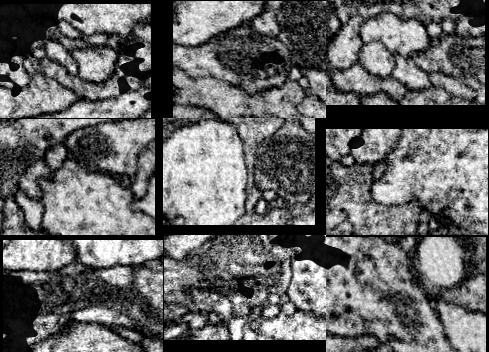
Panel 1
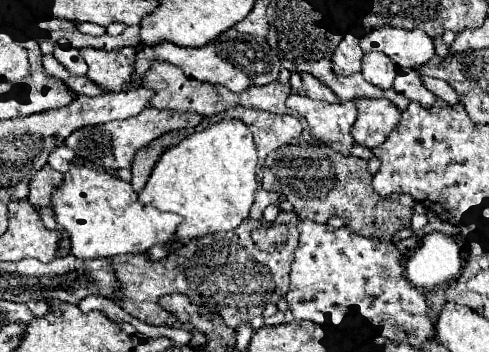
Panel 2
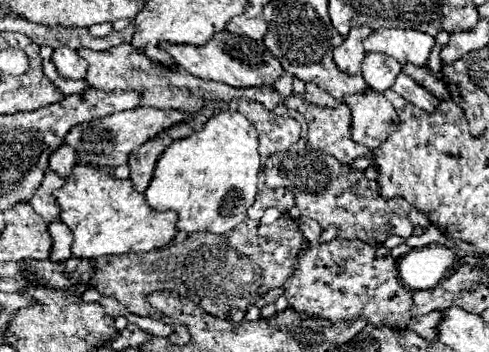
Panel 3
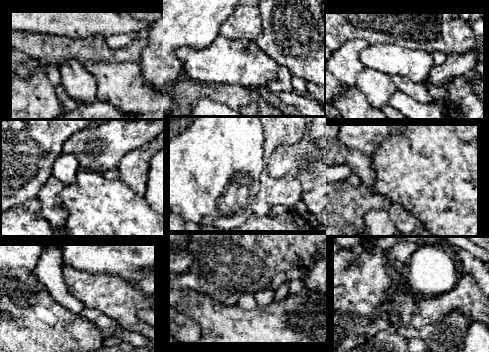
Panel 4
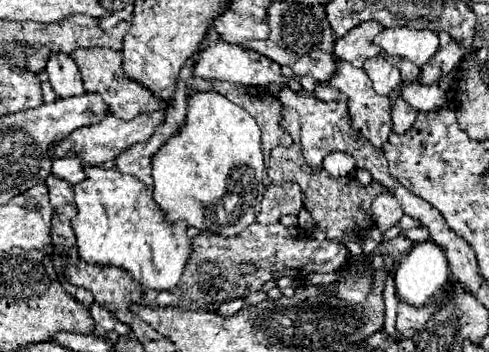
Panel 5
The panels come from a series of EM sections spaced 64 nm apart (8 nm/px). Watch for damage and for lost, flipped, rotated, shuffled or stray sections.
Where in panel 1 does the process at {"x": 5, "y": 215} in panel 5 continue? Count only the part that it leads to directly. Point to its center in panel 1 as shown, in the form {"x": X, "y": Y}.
{"x": 27, "y": 248}

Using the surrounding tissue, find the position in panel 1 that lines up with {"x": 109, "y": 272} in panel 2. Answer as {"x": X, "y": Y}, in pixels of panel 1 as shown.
{"x": 113, "y": 282}

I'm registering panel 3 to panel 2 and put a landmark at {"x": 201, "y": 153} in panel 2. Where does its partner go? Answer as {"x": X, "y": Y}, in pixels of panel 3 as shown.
{"x": 207, "y": 152}

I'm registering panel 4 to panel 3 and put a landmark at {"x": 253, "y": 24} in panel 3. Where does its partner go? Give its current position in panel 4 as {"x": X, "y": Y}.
{"x": 252, "y": 22}

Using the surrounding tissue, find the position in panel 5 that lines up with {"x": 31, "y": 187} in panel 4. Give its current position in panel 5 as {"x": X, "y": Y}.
{"x": 35, "y": 180}

